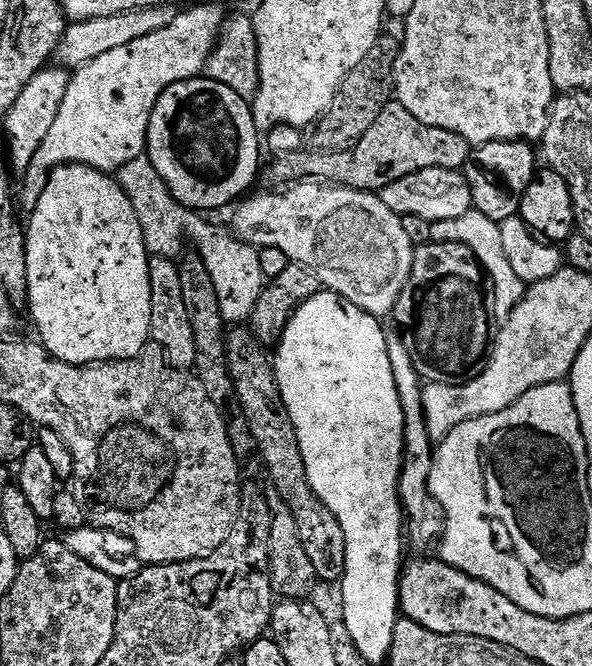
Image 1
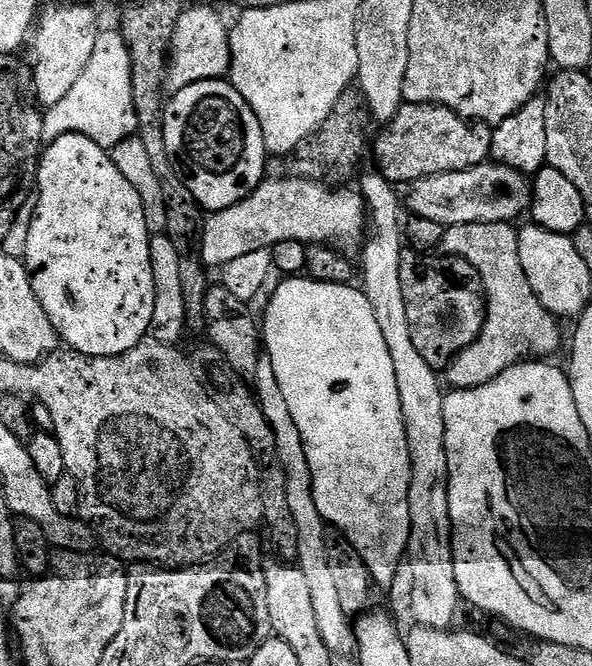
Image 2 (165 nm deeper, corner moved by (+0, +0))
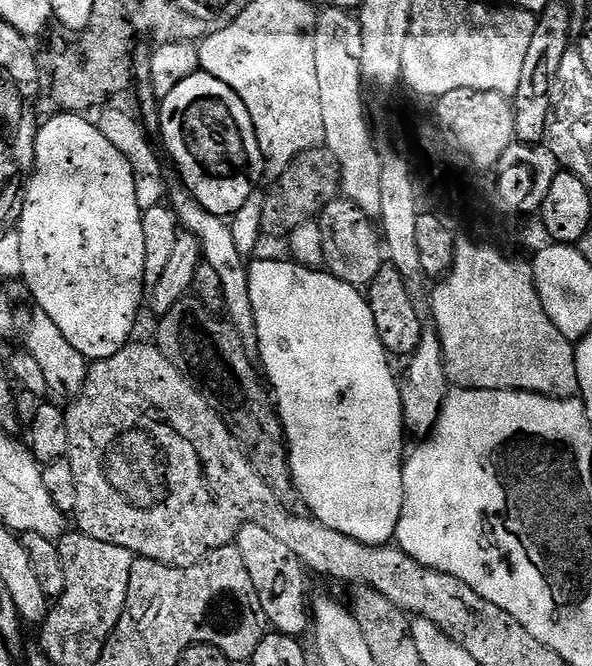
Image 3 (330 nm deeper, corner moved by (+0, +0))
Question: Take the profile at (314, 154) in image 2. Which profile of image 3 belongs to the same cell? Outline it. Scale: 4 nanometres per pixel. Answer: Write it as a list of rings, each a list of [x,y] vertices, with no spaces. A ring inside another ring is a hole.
[[[325,146],[311,148],[296,155],[290,166],[271,185],[268,209],[262,212],[262,228],[272,236],[286,236],[302,227],[306,222],[315,221],[326,205],[336,200],[342,192],[340,163]]]

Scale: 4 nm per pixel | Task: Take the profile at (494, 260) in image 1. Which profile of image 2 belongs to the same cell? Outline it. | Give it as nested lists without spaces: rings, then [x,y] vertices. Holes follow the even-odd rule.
[[[453,224],[445,227],[444,237],[439,246],[439,251],[446,256],[457,256],[466,262],[470,262],[470,266],[474,266],[474,270],[480,275],[480,281],[484,287],[484,298],[486,307],[484,309],[484,325],[482,326],[482,334],[478,334],[478,338],[470,346],[466,346],[466,350],[462,350],[457,354],[452,363],[446,369],[448,380],[452,383],[453,389],[457,388],[477,388],[486,382],[490,382],[494,378],[498,378],[498,374],[505,372],[510,366],[519,364],[529,358],[552,358],[552,355],[560,348],[560,328],[557,317],[552,316],[546,310],[546,306],[542,306],[542,302],[538,302],[538,294],[534,294],[533,288],[530,286],[530,281],[527,280],[526,274],[522,271],[522,258],[518,258],[518,238],[516,237],[517,229],[512,224]]]

